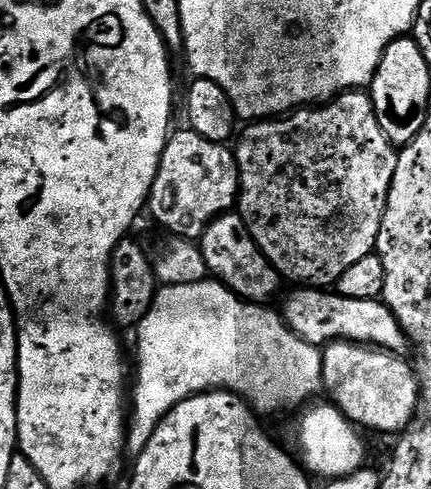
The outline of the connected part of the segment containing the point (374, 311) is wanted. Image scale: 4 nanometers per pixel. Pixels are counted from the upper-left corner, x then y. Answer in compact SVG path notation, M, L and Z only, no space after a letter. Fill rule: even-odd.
M299 288L296 294L291 294L287 298L287 303L281 307L283 321L287 327L294 332L301 340L320 348L328 342L342 340L344 342L358 342L366 344L372 348L390 350L392 354L402 355L403 349L408 349L409 339L397 316L393 316L390 308L382 300L349 300L342 298L337 292L328 292L323 288Z

